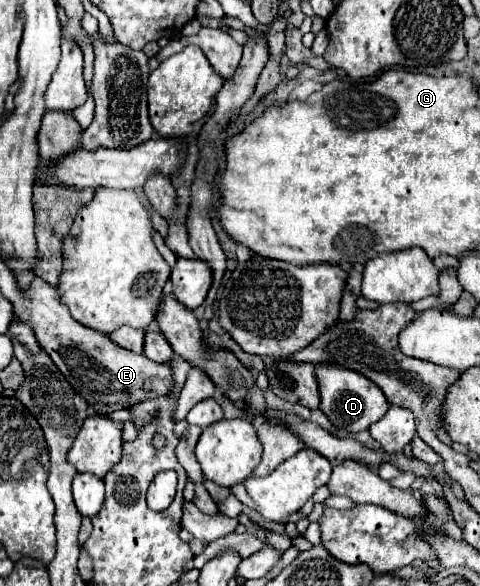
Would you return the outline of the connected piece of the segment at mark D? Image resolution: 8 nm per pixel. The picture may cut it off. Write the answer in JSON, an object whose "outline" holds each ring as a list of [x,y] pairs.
{"outline":[[[316,366],[316,380],[322,394],[320,410],[330,418],[336,428],[342,428],[346,432],[368,430],[368,426],[378,422],[390,408],[382,390],[372,380],[356,374],[354,370],[344,370],[344,366]]]}

